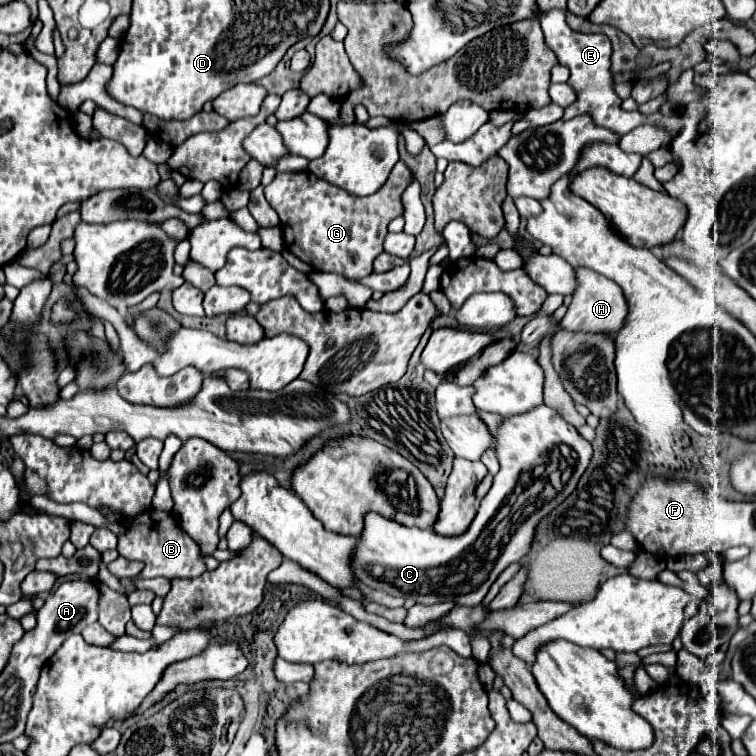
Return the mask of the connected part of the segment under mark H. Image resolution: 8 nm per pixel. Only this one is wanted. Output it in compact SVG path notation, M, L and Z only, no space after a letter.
M575 269L575 277L577 277L577 291L573 295L573 301L567 309L565 319L561 321L561 325L569 331L589 331L589 333L601 333L601 335L609 335L611 339L617 337L617 331L621 331L621 327L625 325L629 307L627 301L623 297L621 287L617 287L617 283L613 283L611 279L593 273L591 269Z

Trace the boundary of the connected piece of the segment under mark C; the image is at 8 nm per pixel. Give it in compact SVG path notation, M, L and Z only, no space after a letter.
M545 403L535 407L533 411L503 419L503 423L497 427L495 441L497 441L495 451L501 469L493 477L493 487L481 501L481 507L467 533L459 537L441 537L431 529L405 527L381 515L369 513L365 517L357 547L351 555L353 577L371 589L385 591L387 595L393 597L415 599L417 603L423 605L439 601L455 601L459 605L479 605L485 599L489 587L499 577L499 573L505 571L511 563L517 563L531 549L539 519L543 519L551 509L555 509L577 487L579 477L585 473L589 459L593 457L591 443L585 441L579 435L579 431L559 415L555 407L549 407Z

